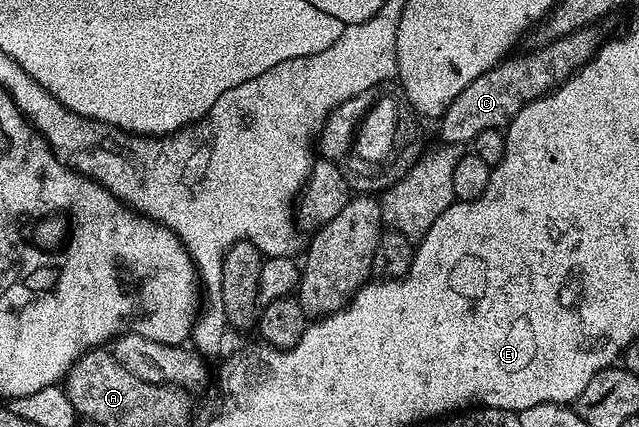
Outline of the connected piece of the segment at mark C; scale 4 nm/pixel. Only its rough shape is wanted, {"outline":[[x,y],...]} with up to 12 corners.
{"outline":[[593,25],[507,56],[437,123],[446,144],[509,126],[597,52]]}

